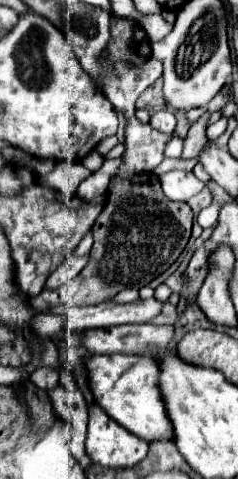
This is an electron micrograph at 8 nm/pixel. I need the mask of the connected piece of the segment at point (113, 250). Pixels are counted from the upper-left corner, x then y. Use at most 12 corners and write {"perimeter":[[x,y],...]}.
{"perimeter":[[156,175],[110,177],[90,261],[32,311],[144,287],[184,251],[192,209]]}

